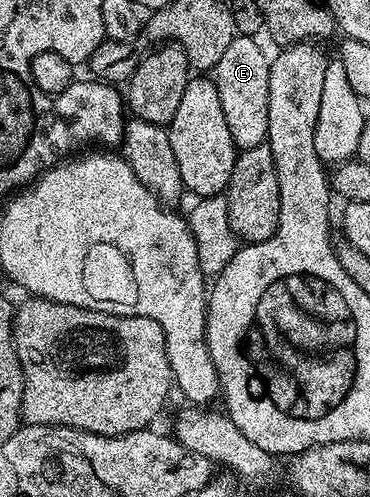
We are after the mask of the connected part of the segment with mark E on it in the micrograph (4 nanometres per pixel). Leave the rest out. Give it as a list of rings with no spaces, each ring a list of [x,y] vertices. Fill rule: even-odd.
[[[235,35],[218,65],[212,69],[212,79],[218,88],[220,106],[224,110],[224,122],[228,122],[228,134],[232,134],[232,142],[238,150],[267,143],[268,74],[271,57],[266,56],[258,42],[252,36]]]

